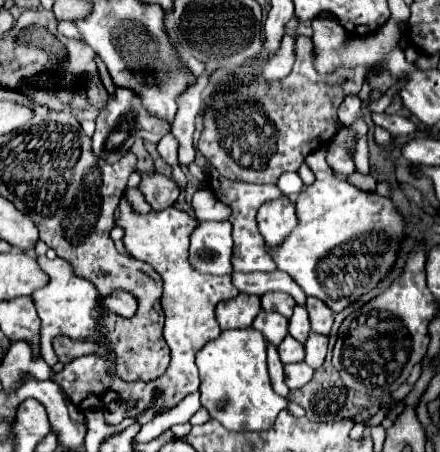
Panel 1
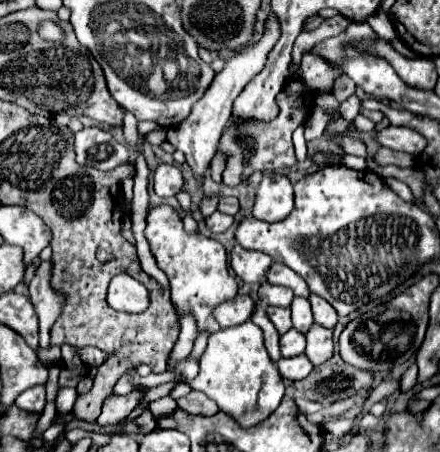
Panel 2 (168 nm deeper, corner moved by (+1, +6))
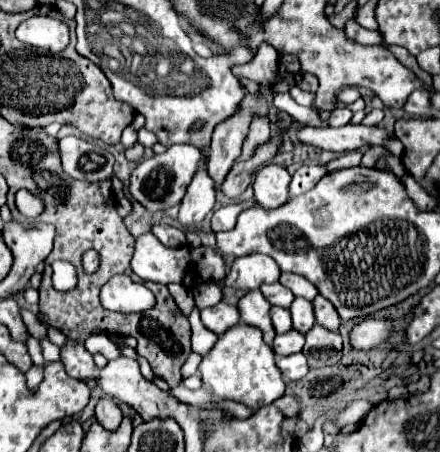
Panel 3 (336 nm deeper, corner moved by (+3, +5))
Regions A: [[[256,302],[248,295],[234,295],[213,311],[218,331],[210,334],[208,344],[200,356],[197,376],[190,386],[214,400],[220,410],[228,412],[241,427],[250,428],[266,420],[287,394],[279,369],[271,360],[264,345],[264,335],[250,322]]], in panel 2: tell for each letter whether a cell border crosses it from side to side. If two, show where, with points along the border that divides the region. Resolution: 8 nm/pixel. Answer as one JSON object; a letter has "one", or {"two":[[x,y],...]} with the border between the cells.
{"A":{"two":[[249,320],[247,319],[230,327],[219,328]]}}

